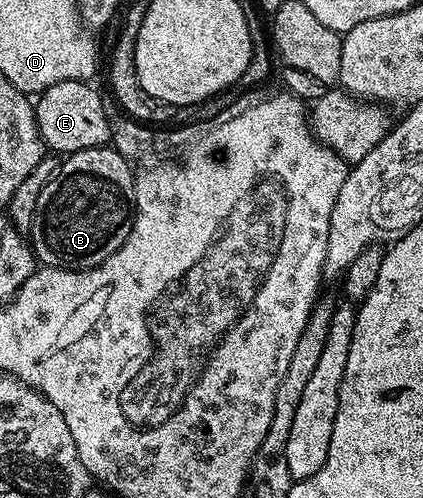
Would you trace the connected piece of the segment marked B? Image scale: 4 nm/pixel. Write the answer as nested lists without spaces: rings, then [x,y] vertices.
[[[111,147],[69,153],[61,160],[60,168],[48,180],[46,187],[42,187],[42,195],[38,195],[38,207],[34,211],[34,219],[32,220],[32,228],[30,230],[32,252],[41,266],[54,269],[93,269],[102,264],[106,259],[110,259],[110,255],[114,255],[114,251],[118,251],[118,247],[122,247],[122,243],[126,243],[126,239],[132,230],[132,221],[136,218],[136,178],[134,169],[131,169],[128,165],[131,165],[129,158],[123,157],[117,149]]]

